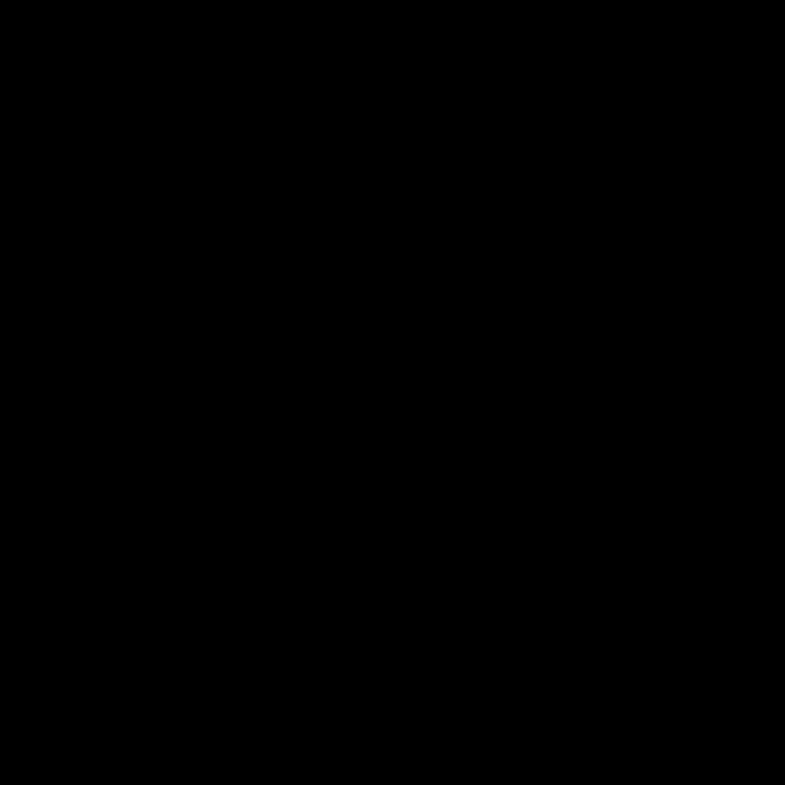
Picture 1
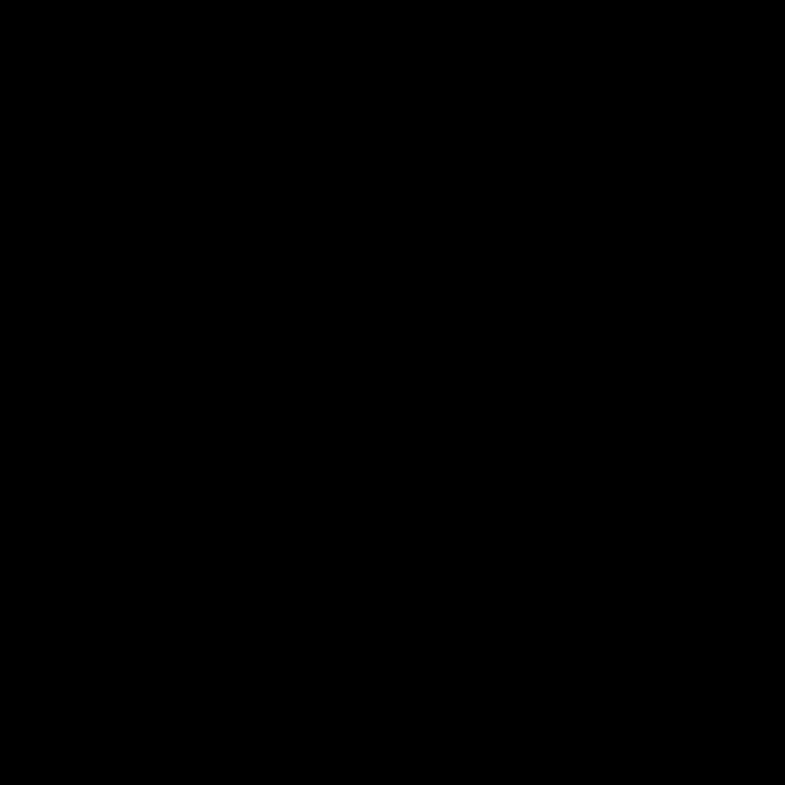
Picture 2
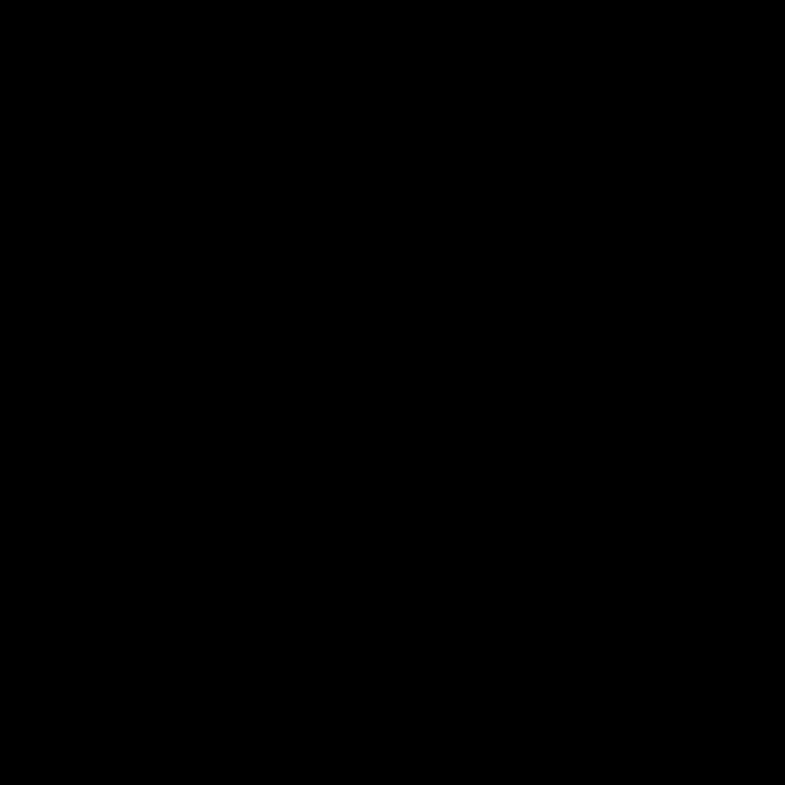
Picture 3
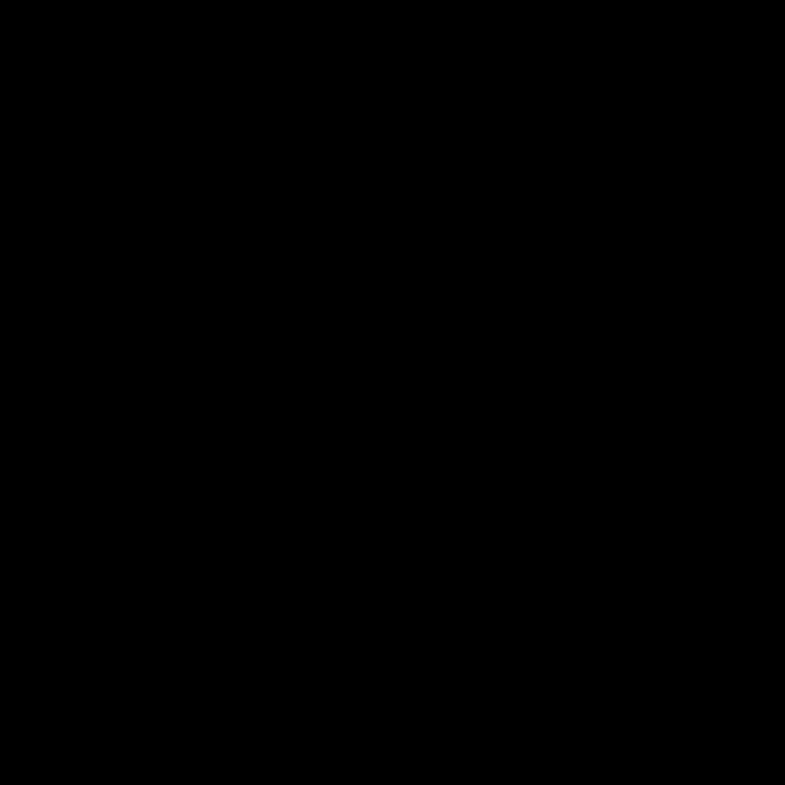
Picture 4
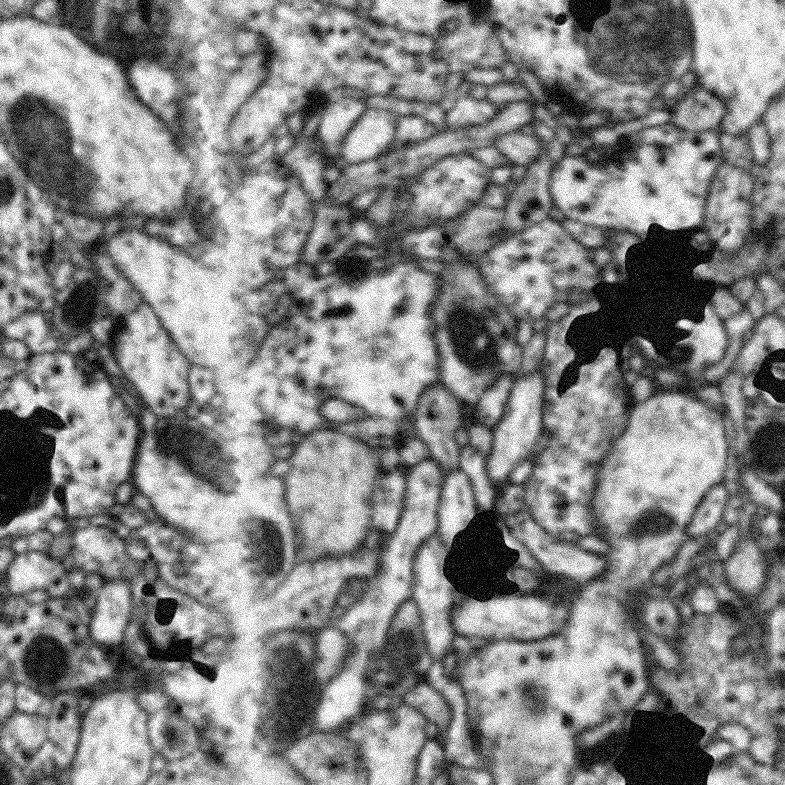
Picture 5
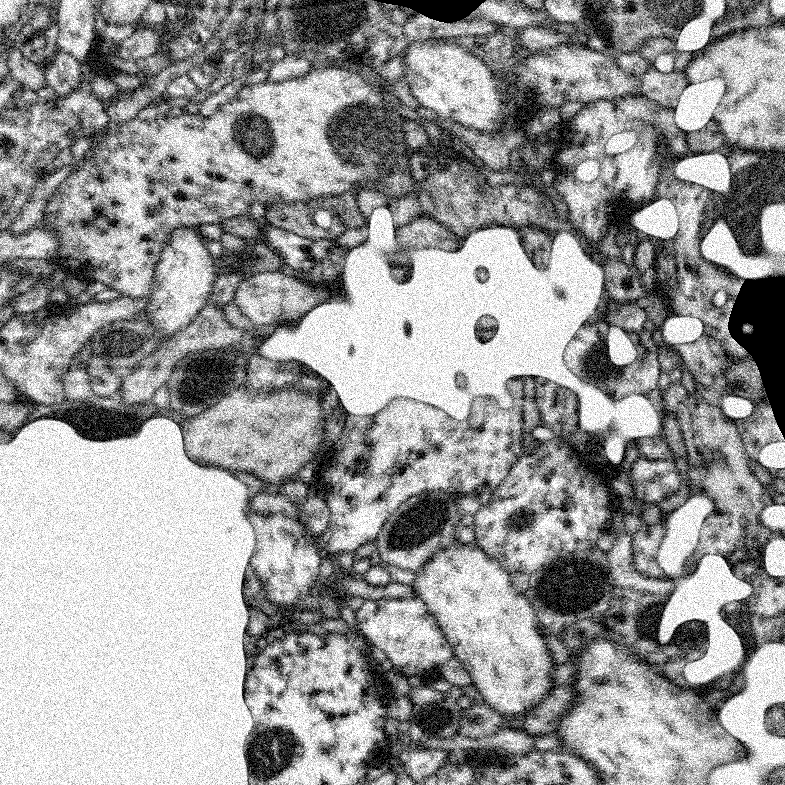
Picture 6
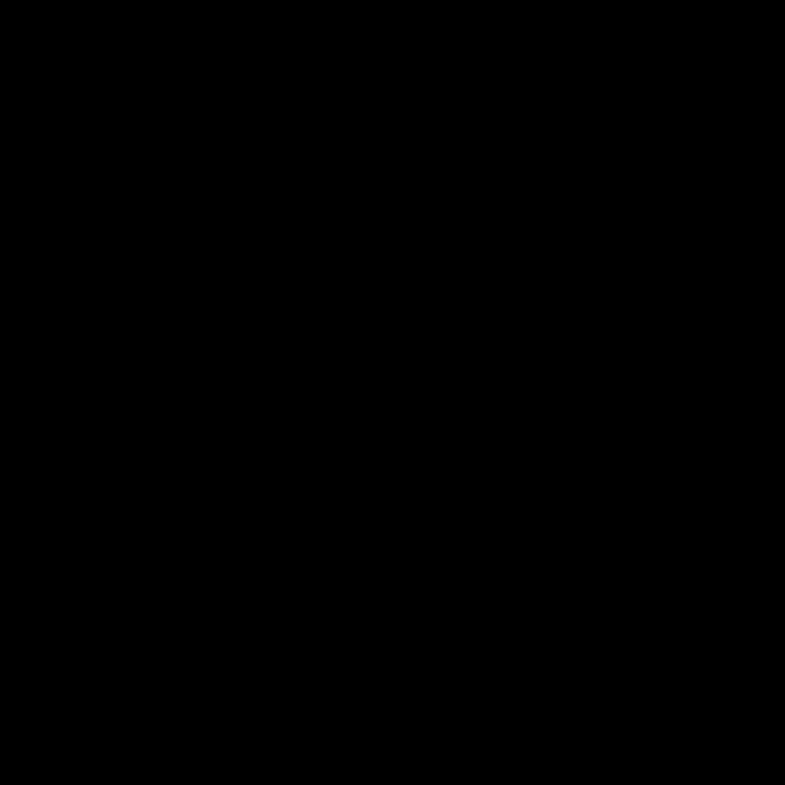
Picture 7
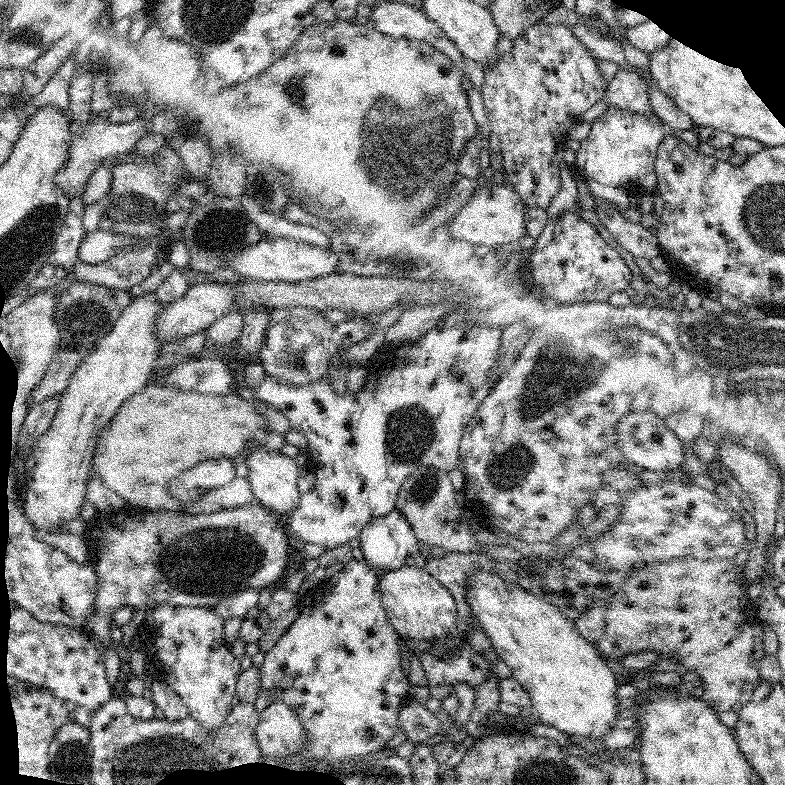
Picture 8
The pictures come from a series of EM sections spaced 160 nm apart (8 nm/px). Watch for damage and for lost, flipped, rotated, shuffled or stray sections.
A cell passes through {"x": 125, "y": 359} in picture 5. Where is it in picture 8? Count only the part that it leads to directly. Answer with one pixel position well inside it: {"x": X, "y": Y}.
{"x": 416, "y": 603}

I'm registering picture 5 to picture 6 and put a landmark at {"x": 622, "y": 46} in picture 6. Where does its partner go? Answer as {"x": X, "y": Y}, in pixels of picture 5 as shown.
{"x": 770, "y": 202}

